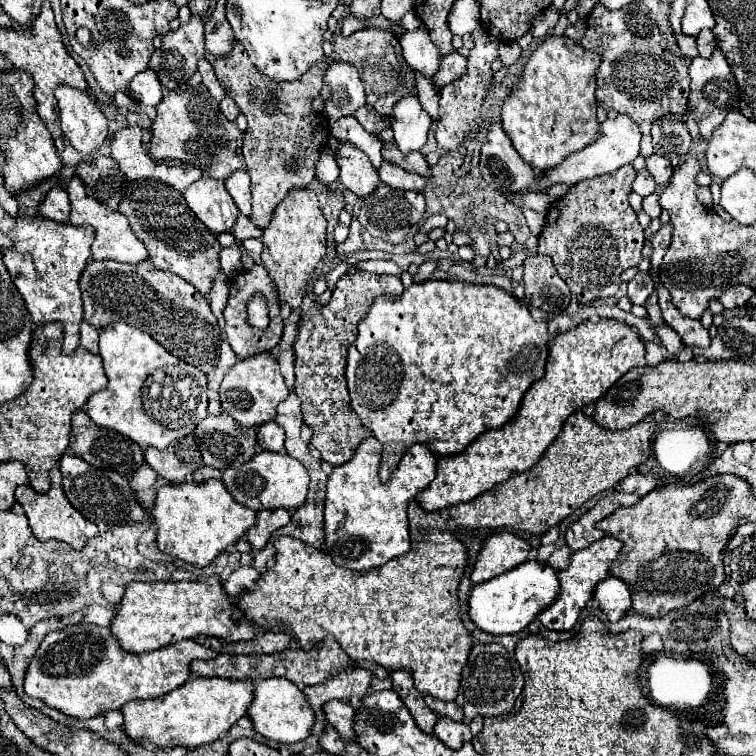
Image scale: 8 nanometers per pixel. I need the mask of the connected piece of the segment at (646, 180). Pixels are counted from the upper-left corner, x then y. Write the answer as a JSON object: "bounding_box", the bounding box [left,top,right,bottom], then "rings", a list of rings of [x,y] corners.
{"bounding_box":[632,171,656,197],"rings":[[[638,171],[638,173],[636,173],[636,179],[634,179],[634,183],[632,183],[632,189],[634,189],[638,195],[648,197],[650,193],[656,191],[656,183],[654,183],[654,179],[648,175],[648,171]]]}

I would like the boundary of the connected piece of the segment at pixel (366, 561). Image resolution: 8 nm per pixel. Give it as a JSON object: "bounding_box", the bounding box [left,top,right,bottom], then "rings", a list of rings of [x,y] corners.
{"bounding_box":[324,437,436,571],"rings":[[[368,437],[360,443],[360,447],[354,451],[354,457],[348,463],[342,463],[334,467],[332,475],[326,483],[326,505],[324,505],[324,553],[332,557],[332,561],[340,567],[356,569],[356,571],[368,571],[372,567],[384,565],[388,559],[394,559],[396,555],[404,555],[410,547],[410,533],[408,533],[408,517],[406,507],[408,501],[416,497],[428,483],[432,481],[436,473],[436,457],[428,451],[424,445],[412,445],[404,457],[398,463],[398,469],[390,475],[388,483],[382,483],[378,477],[380,467],[380,443],[374,437]]]}

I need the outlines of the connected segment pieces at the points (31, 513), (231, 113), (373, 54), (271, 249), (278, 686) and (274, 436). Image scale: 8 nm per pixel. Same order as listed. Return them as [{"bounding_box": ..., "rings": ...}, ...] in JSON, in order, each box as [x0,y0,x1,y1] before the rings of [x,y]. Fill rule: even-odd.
[{"bounding_box":[16,467,98,551],"rings":[[[58,467],[50,469],[50,489],[46,493],[36,493],[30,485],[20,485],[16,489],[16,501],[24,507],[24,513],[28,517],[28,523],[32,527],[32,533],[38,541],[48,541],[48,539],[56,539],[56,541],[64,541],[68,543],[72,549],[80,551],[84,549],[86,541],[98,535],[98,525],[92,523],[90,519],[86,519],[78,509],[74,509],[70,505],[70,501],[64,495],[64,487],[62,487],[62,475]]]},{"bounding_box":[220,97,238,121],"rings":[[[226,97],[226,99],[222,99],[220,101],[220,111],[224,113],[224,117],[228,117],[230,121],[236,121],[236,117],[238,117],[238,107],[232,103],[232,99],[230,97]]]},{"bounding_box":[332,27,404,99],"rings":[[[366,27],[348,37],[338,35],[334,39],[332,61],[350,63],[352,67],[356,67],[356,71],[360,73],[360,77],[364,81],[366,95],[376,95],[376,99],[384,99],[384,95],[392,95],[392,91],[396,91],[396,87],[400,87],[400,79],[396,79],[396,71],[400,71],[400,63],[404,61],[404,57],[402,57],[398,39],[390,31]]]},{"bounding_box":[262,189,326,309],"rings":[[[310,189],[290,191],[290,195],[276,207],[270,225],[264,229],[262,243],[262,265],[274,281],[280,301],[298,309],[306,295],[308,277],[326,255],[326,219],[318,207],[316,193]]]},{"bounding_box":[248,677,314,743],"rings":[[[282,677],[254,681],[254,699],[248,707],[248,717],[256,733],[278,743],[298,743],[306,739],[314,723],[314,715],[312,715],[312,709],[308,707],[308,701],[304,699],[304,693],[294,683]]]},{"bounding_box":[256,421,284,453],"rings":[[[268,421],[258,427],[256,443],[266,451],[284,453],[284,429],[280,425],[276,425],[274,421]]]}]

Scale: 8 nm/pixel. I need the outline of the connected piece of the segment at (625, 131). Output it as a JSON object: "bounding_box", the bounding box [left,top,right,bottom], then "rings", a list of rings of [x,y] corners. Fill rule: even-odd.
{"bounding_box":[538,115,642,193],"rings":[[[618,115],[614,119],[608,117],[604,123],[600,123],[600,127],[598,127],[598,139],[596,141],[588,143],[582,151],[568,155],[564,159],[564,163],[560,163],[560,165],[556,165],[552,169],[546,169],[542,173],[542,177],[538,181],[538,191],[546,193],[552,185],[558,185],[558,183],[574,185],[578,181],[592,179],[592,177],[604,175],[604,173],[612,173],[618,167],[632,163],[640,155],[640,139],[642,139],[642,135],[640,135],[638,123],[634,123],[628,115]]]}

